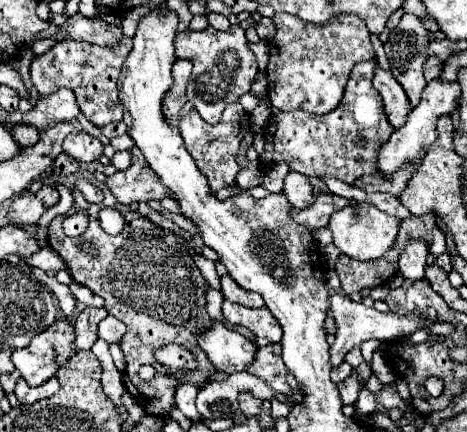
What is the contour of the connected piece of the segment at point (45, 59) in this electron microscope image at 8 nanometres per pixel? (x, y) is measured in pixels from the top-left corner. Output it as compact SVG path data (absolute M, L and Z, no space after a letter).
M123 38L119 40L119 44L113 46L93 46L79 40L55 44L31 62L33 86L41 96L47 96L57 88L67 86L75 92L77 104L91 124L107 126L109 122L119 122L123 120L123 106L117 96L117 78L121 74L121 66L127 54L131 52L131 44L131 38Z

